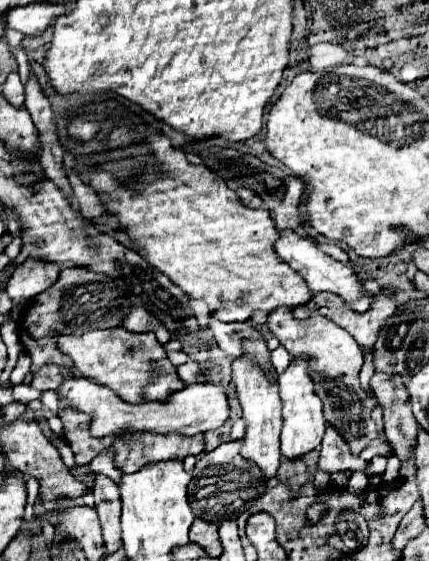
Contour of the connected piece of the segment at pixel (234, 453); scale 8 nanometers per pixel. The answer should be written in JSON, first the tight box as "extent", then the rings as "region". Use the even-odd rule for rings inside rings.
{"extent":[194,440,248,476],"region":[[[228,440],[224,444],[220,444],[216,450],[208,452],[202,460],[196,462],[194,468],[194,476],[200,476],[200,472],[206,466],[220,466],[220,464],[230,464],[232,468],[246,468],[248,460],[244,460],[240,456],[240,448],[242,448],[242,440]]]}

